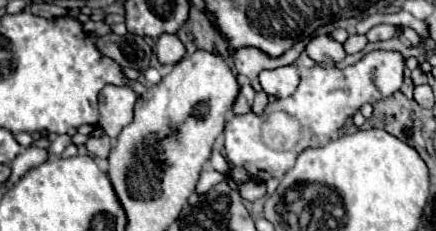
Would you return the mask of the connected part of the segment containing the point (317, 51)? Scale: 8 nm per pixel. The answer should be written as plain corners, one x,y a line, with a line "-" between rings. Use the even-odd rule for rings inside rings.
328,35
312,37
312,39
308,41
308,45
306,45
306,55
308,55
310,59
314,59
316,63
328,63
328,59
334,61
334,63
338,63
338,61
342,61
342,59
346,57
342,45
336,43
336,41
334,41
332,37
328,37

